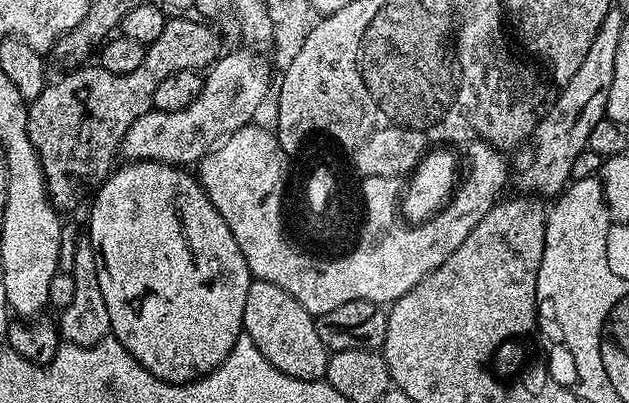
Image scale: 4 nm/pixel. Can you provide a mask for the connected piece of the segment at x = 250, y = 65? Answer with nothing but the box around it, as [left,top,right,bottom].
[119,50,268,165]

